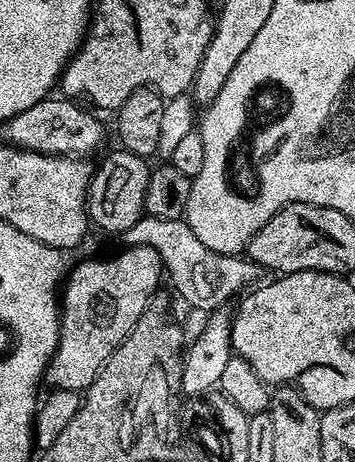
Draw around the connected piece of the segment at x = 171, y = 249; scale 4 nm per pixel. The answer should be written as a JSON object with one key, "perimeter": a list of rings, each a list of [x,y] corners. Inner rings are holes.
{"perimeter":[[[144,214],[139,221],[135,221],[135,225],[131,225],[131,229],[120,232],[119,239],[122,248],[150,247],[160,253],[164,274],[168,282],[169,279],[173,282],[172,290],[204,313],[224,308],[232,295],[241,290],[244,292],[258,282],[259,268],[256,263],[241,255],[224,255],[215,253],[215,249],[207,249],[207,245],[195,237],[184,218],[164,219]]]}

